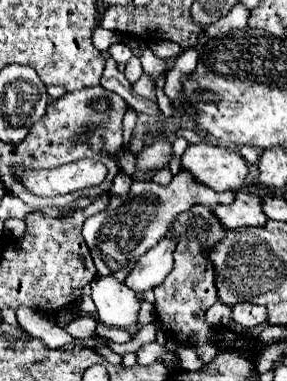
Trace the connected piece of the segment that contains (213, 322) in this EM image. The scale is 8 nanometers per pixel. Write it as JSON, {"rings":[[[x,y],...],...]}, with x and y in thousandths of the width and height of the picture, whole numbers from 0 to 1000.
{"rings":[[[749,793],[714,819],[714,845],[728,850],[728,861],[798,861],[805,856],[805,808],[784,803],[777,793]]]}

